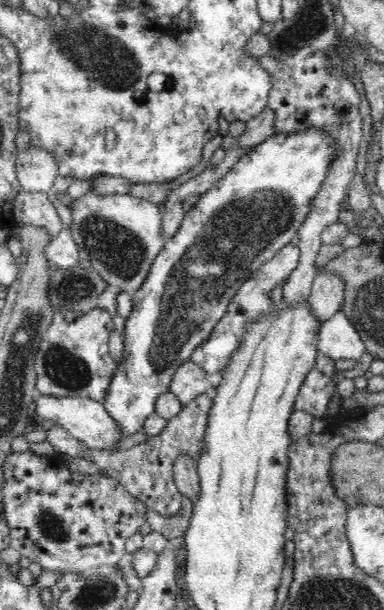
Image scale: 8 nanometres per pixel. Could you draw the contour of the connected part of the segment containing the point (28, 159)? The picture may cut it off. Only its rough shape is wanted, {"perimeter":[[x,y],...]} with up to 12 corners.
{"perimeter":[[31,145],[16,164],[22,190],[50,191],[59,166]]}

